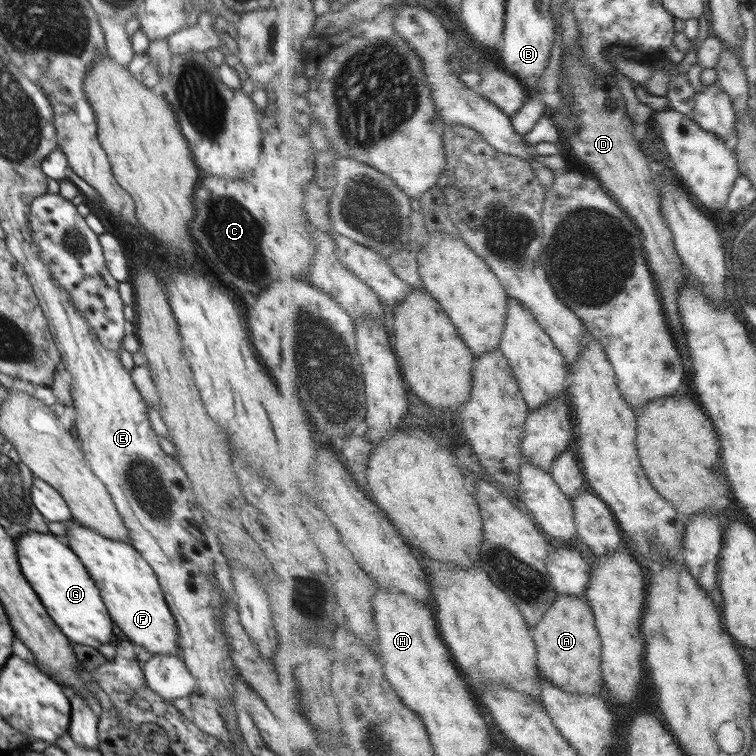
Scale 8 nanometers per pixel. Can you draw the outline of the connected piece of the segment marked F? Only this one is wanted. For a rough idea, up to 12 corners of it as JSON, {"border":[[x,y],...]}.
{"border":[[85,526],[68,542],[129,640],[180,656],[156,573]]}

